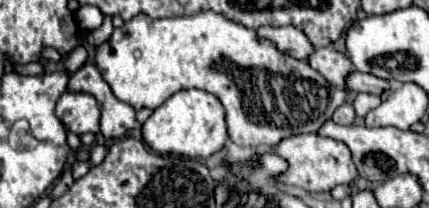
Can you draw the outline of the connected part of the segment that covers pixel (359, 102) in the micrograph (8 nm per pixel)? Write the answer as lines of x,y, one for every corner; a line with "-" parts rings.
360,93
354,101
354,111
358,117
364,117
370,109
376,109
380,105
380,97
376,95
368,95
368,93

